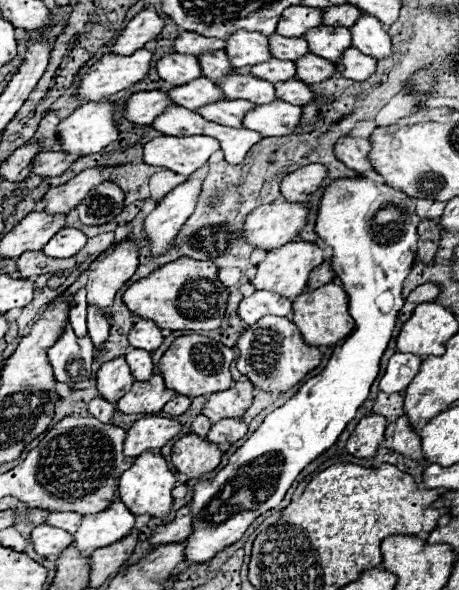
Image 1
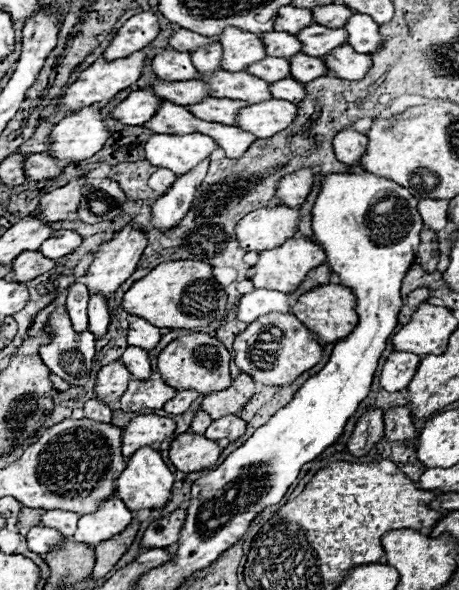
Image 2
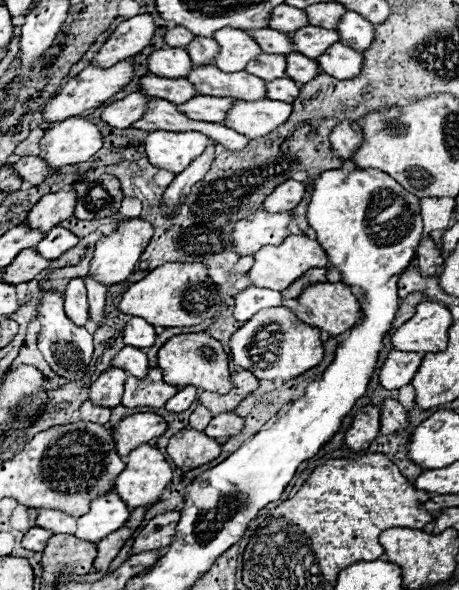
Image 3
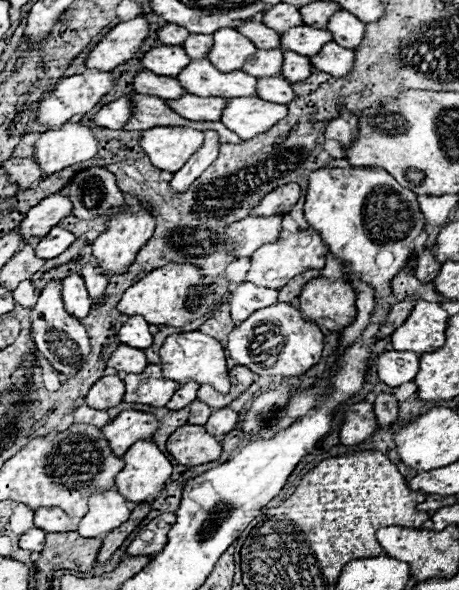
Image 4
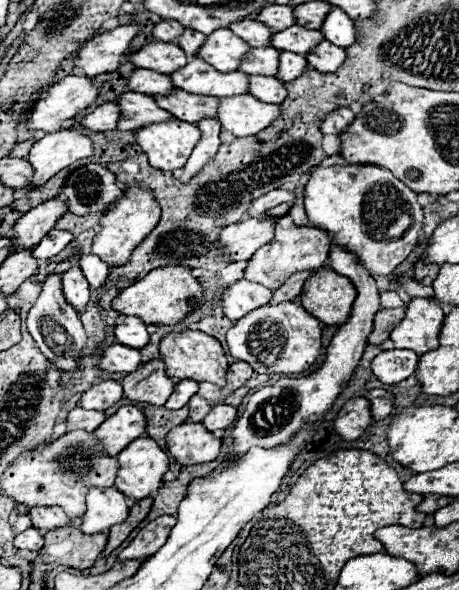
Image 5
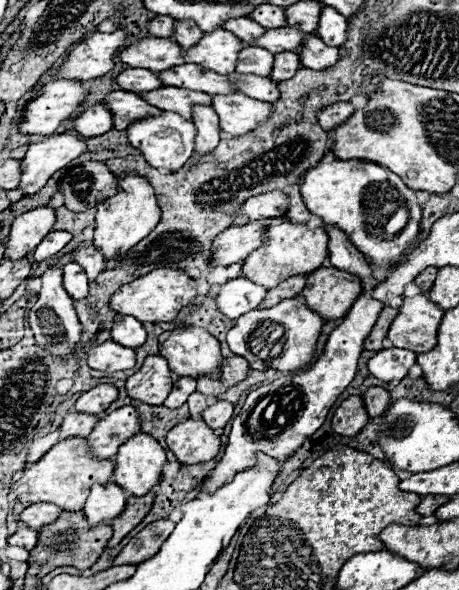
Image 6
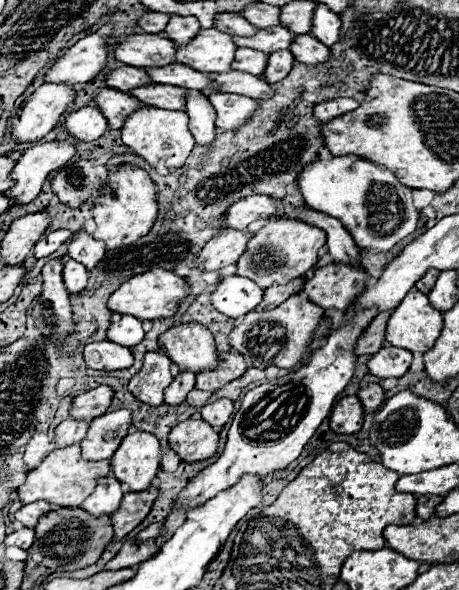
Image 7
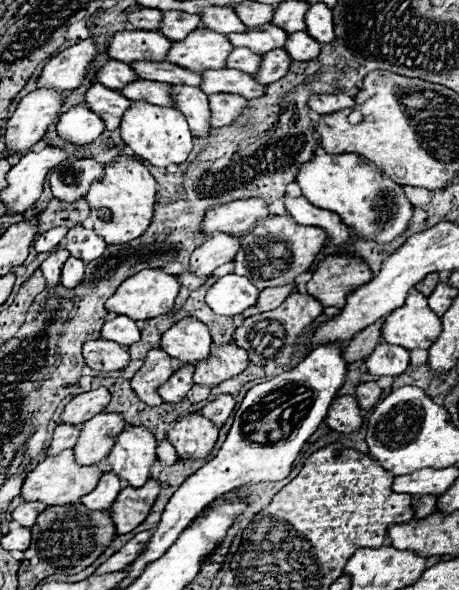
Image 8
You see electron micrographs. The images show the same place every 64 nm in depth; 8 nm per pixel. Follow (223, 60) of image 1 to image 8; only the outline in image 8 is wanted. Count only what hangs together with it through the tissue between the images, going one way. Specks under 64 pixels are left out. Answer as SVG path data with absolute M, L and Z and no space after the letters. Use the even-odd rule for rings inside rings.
M162 12L162 34L170 40L184 40L200 26L200 16L186 12Z

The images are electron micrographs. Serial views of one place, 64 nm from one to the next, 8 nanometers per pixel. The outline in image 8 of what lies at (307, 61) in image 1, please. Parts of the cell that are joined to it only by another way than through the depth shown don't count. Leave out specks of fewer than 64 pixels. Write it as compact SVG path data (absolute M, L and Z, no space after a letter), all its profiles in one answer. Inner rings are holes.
M282 50L282 52L266 52L266 56L262 56L262 68L258 68L258 72L252 74L252 78L258 84L270 84L274 80L280 80L288 66L290 66L290 56Z

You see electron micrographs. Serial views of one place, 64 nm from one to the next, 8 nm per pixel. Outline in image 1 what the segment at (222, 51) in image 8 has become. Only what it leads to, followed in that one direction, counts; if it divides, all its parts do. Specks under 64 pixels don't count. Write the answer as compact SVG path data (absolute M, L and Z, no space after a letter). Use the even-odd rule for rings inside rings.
M238 30L226 38L226 54L234 70L254 66L272 58L268 48L268 36L246 30Z

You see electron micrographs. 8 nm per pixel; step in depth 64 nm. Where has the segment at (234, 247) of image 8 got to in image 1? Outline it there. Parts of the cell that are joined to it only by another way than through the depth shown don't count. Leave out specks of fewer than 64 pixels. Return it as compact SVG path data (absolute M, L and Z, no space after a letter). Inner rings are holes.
M276 200L254 208L242 226L242 236L250 246L262 250L274 250L288 242L294 242L306 224L308 208L304 204L292 204Z

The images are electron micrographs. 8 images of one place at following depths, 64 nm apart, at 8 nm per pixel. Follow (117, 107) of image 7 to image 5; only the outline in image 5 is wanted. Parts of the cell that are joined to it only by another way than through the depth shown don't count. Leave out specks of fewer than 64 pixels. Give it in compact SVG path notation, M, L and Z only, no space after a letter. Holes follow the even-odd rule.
M124 92L116 96L116 104L122 108L122 120L118 120L118 130L136 130L146 124L170 118L170 112L158 108L154 98L146 94Z

